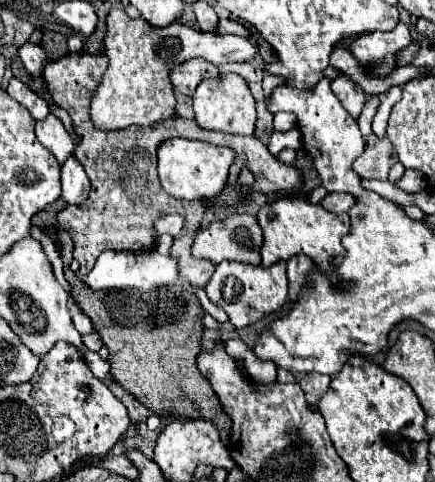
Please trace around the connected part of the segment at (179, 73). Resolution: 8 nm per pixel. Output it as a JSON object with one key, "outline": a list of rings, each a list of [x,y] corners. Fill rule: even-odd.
{"outline":[[[204,59],[186,61],[180,67],[176,67],[170,75],[172,75],[174,89],[184,95],[194,95],[198,83],[204,79],[220,79],[218,67],[214,67],[212,63],[206,63]]]}

